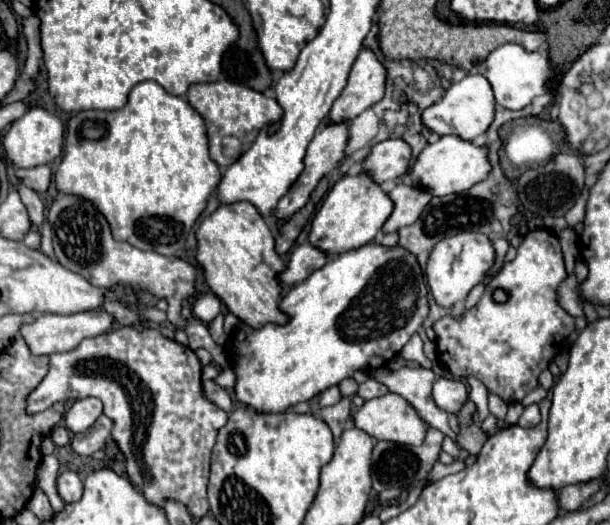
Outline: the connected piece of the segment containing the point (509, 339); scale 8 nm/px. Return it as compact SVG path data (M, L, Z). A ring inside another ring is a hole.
M544 228L528 232L518 248L516 258L512 262L506 262L504 268L486 284L486 290L474 308L464 310L462 318L458 320L454 316L444 316L440 322L434 324L438 338L438 360L450 370L452 376L476 376L482 384L486 384L490 394L500 396L506 404L522 402L522 398L538 386L540 372L554 360L564 338L574 332L574 318L566 314L556 302L556 288L564 278L566 268L558 238ZM498 288L506 292L506 302L494 300L492 294Z

